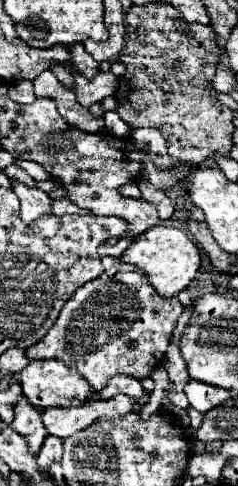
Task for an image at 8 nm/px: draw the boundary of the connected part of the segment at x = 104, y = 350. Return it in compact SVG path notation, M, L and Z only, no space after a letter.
M102 257L102 265L104 265L104 273L92 283L82 285L72 295L72 299L68 299L68 303L60 311L54 327L46 333L46 337L26 349L26 357L30 361L60 359L64 365L76 367L90 383L90 387L96 391L102 389L112 375L128 375L134 379L148 377L152 369L160 365L172 329L176 327L176 319L182 313L182 305L176 297L160 299L158 295L152 295L152 287L148 287L148 279L144 279L144 275L136 271L136 267L128 263L120 263L118 257Z

